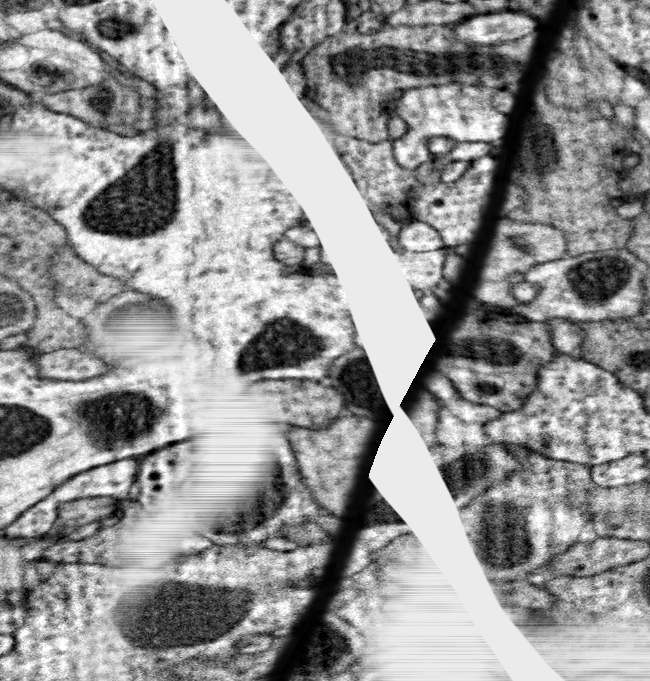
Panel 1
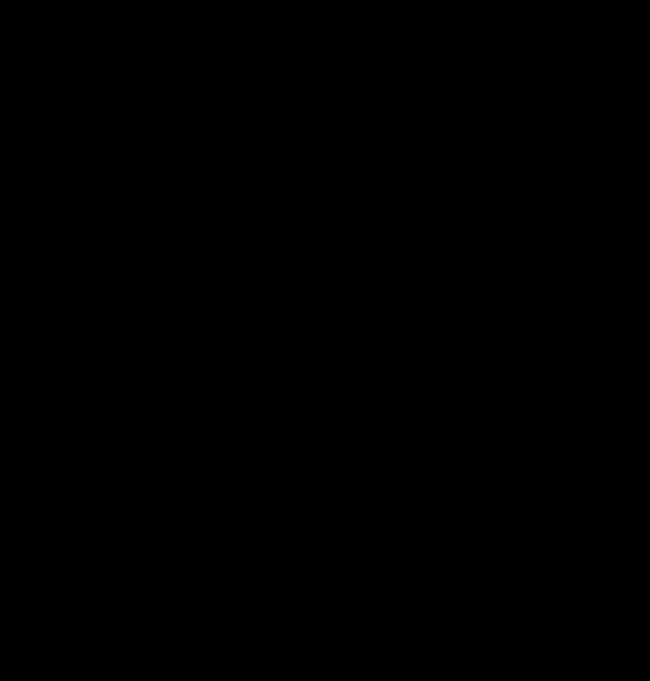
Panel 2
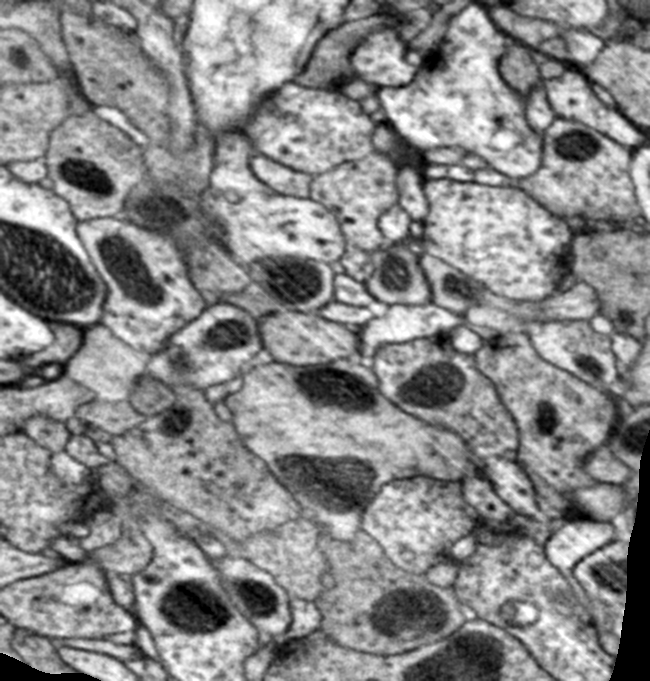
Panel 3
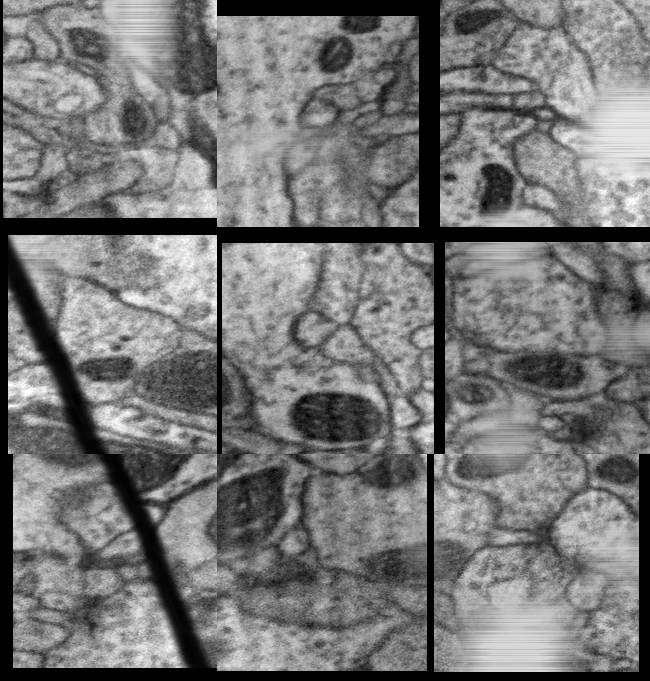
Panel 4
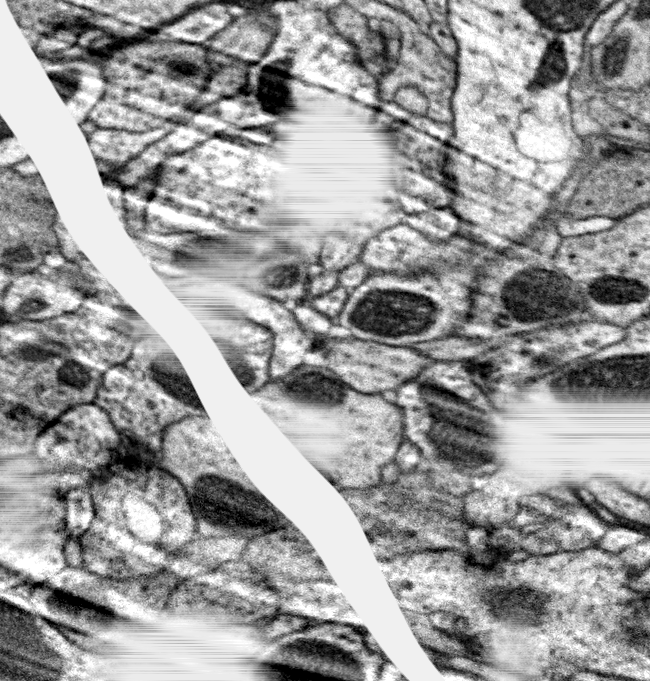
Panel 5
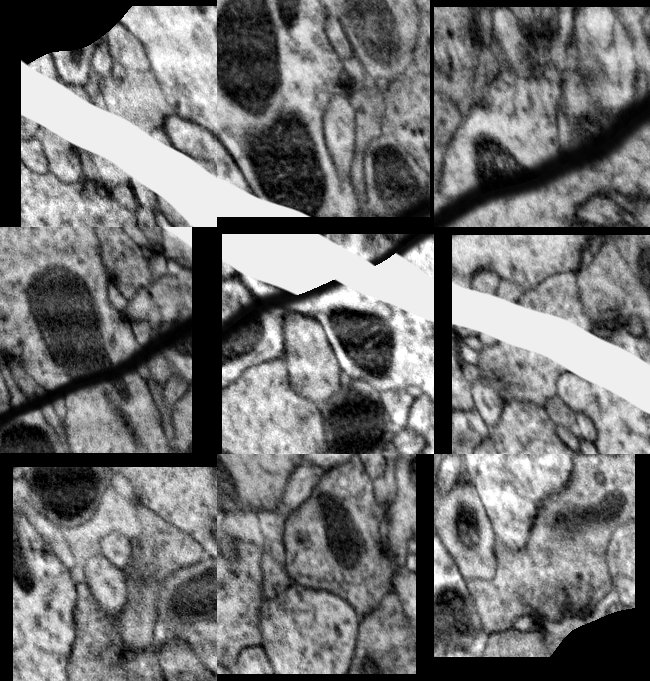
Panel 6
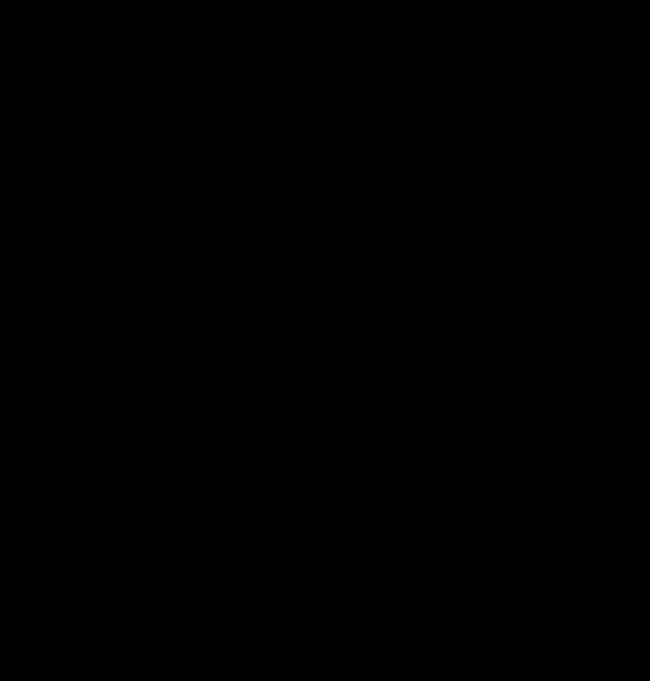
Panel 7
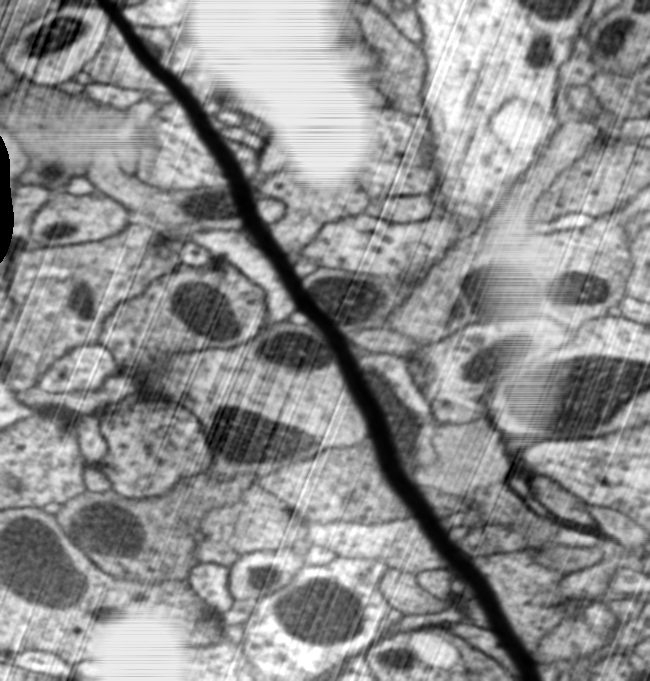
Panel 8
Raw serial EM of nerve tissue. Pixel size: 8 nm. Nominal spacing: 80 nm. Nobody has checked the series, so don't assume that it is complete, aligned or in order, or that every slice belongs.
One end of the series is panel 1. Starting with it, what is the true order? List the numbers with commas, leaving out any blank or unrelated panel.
1, 6, 4, 5, 8, 3

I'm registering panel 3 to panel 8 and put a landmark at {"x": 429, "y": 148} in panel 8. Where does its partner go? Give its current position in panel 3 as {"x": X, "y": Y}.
{"x": 280, "y": 113}

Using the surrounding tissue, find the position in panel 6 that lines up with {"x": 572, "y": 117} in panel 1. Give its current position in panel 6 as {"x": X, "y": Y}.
{"x": 604, "y": 561}

